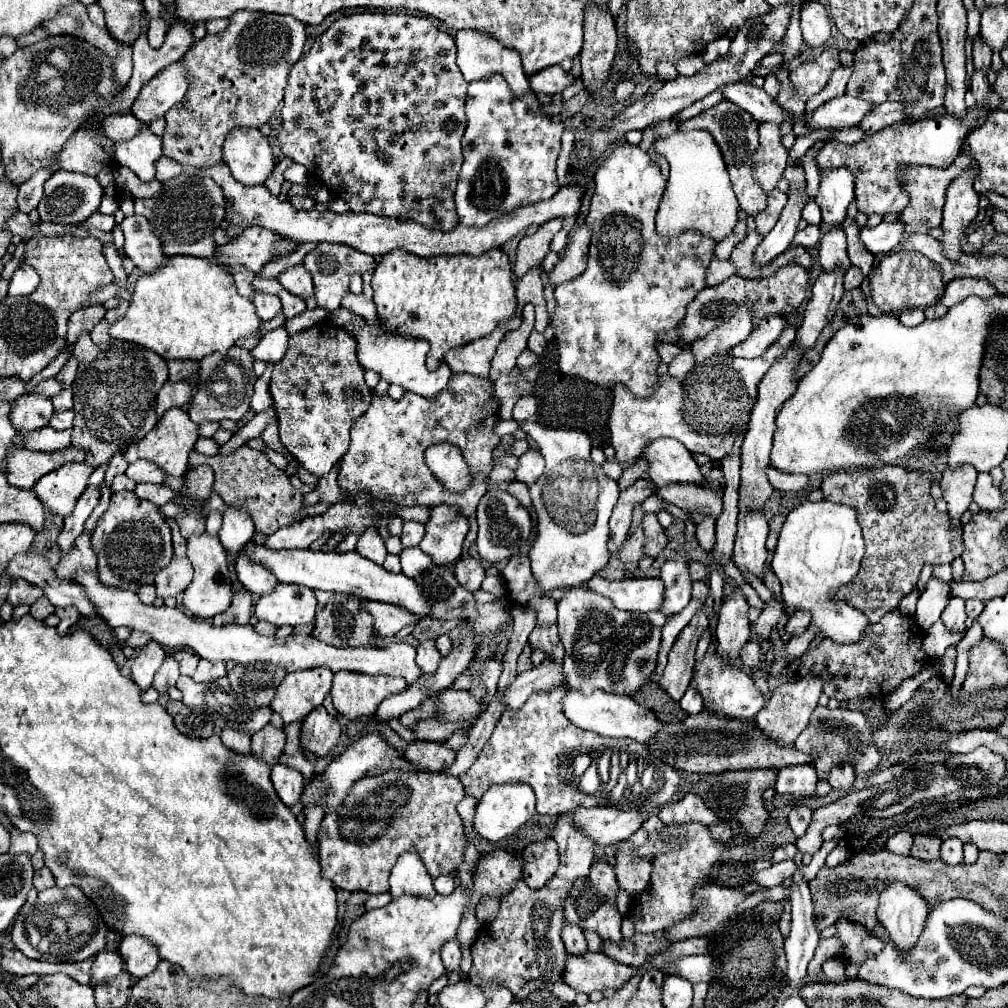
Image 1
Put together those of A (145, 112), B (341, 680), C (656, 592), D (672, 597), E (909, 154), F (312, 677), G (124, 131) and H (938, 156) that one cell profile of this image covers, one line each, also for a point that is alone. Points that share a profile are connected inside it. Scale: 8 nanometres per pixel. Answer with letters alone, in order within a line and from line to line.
A
B
C
D
E H
F
G

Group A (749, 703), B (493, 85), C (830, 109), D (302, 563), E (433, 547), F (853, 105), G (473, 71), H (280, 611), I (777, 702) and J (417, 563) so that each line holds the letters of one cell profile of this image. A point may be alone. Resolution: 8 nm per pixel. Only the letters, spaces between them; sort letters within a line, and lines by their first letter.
A
B
C F
D
E
G
H
I
J

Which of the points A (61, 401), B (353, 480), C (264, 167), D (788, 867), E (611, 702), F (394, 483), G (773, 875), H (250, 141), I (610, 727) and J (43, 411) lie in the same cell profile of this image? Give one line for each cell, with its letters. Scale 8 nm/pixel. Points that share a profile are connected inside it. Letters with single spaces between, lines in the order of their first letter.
A
B F
C H
D G
E I
J

